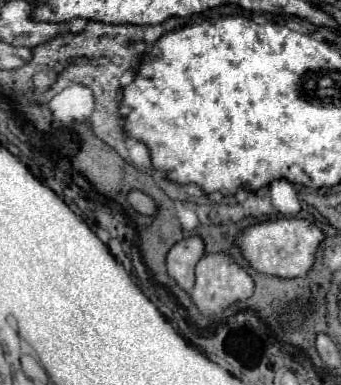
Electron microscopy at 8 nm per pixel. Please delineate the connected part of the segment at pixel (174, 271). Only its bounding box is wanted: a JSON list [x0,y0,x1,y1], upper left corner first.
[167,236,205,292]

